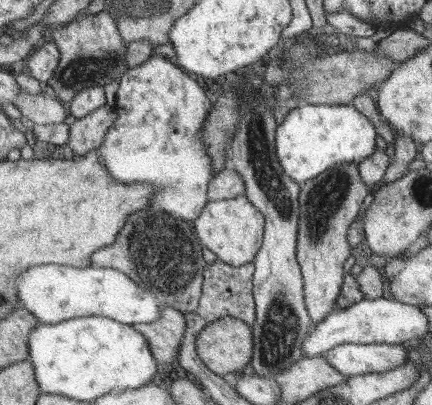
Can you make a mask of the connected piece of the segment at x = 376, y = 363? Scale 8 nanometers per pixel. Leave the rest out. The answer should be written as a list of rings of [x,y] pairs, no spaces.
[[[341,344],[323,353],[338,372],[346,376],[381,373],[403,365],[412,356],[407,345],[397,344]]]

